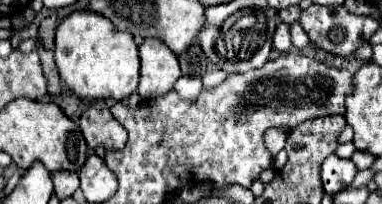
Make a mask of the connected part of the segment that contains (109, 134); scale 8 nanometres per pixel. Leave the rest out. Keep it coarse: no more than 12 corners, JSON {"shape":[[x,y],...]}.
{"shape":[[103,99],[79,127],[89,149],[121,149],[127,131]]}

